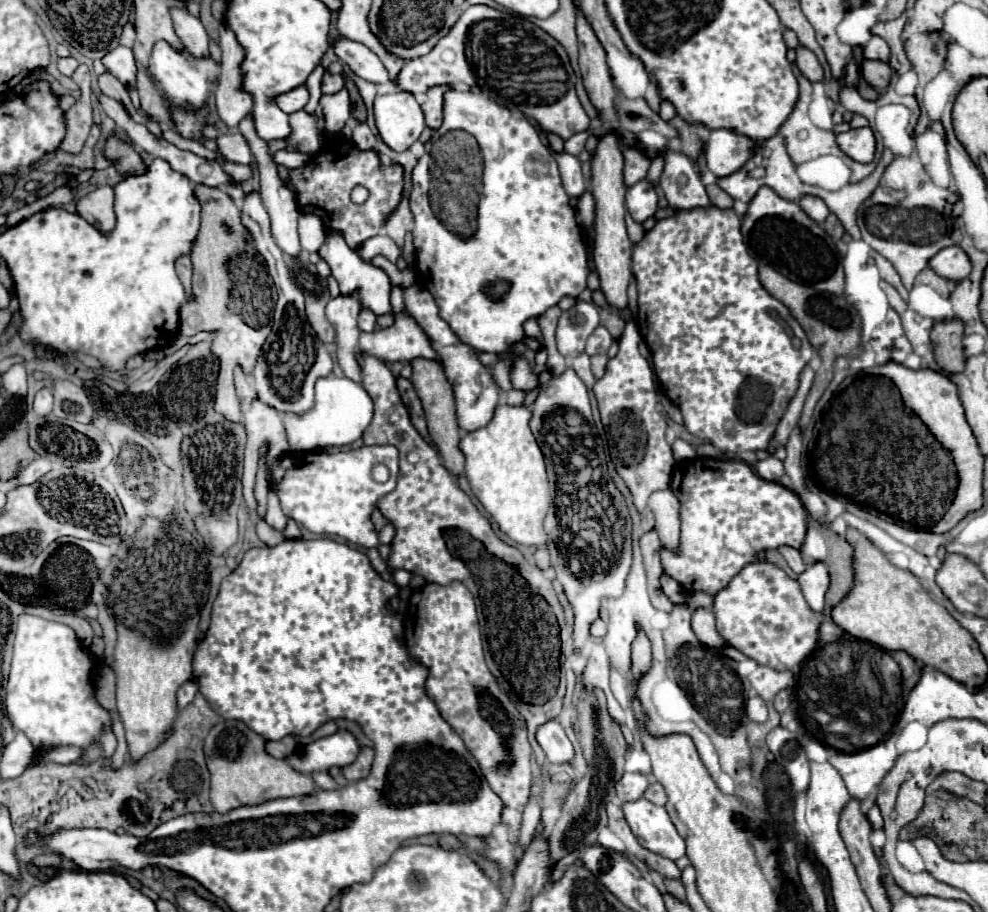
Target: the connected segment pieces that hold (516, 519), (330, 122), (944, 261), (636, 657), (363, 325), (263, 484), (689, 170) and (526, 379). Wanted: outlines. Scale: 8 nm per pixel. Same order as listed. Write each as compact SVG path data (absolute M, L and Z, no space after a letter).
M501 404L487 426L461 438L459 448L465 456L465 476L471 490L493 516L499 530L517 544L538 548L547 542L543 520L551 506L551 492L543 454L529 430L529 420L529 408Z
M345 88L337 94L323 96L319 102L319 108L323 114L325 130L331 134L339 134L343 126L347 124L347 120L351 118L351 102L349 102L349 94Z
M949 246L939 250L931 260L929 260L929 268L939 274L941 278L959 282L963 278L967 278L967 274L971 272L971 262L967 258L967 254L963 250L959 250L959 246Z
M639 634L633 642L633 674L643 676L647 672L647 666L651 662L651 642L645 634Z
M361 310L361 314L359 314L359 328L363 332L373 332L375 330L375 320L377 320L375 314L371 314L369 310Z
M267 446L261 448L261 460L259 460L259 474L257 474L257 482L255 482L255 502L257 502L257 514L263 518L265 516L265 508L267 508L267 494L269 494L269 480L267 480Z
M665 150L665 182L659 182L659 190L665 194L667 202L675 210L691 210L699 206L709 206L709 196L695 170L689 156Z
M519 356L515 360L515 368L511 372L511 382L513 382L513 388L523 390L523 392L529 392L537 386L537 374L531 370L525 356Z

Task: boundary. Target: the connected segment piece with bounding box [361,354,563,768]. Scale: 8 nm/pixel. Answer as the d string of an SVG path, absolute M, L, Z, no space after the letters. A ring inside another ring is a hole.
M363 356L363 388L375 402L373 422L363 432L363 442L391 444L399 450L401 472L391 494L379 500L381 514L395 526L391 554L387 566L391 570L407 570L423 576L427 582L463 582L475 596L485 662L503 688L517 712L523 714L531 748L537 756L539 768L547 764L543 750L535 742L535 726L557 718L563 698L555 698L559 690L559 624L551 604L539 590L543 572L527 562L523 554L499 540L485 516L479 514L469 496L457 486L453 476L443 468L437 450L427 444L413 428L407 408L403 406L395 378L389 368L373 358ZM415 452L419 462L411 464L407 458Z

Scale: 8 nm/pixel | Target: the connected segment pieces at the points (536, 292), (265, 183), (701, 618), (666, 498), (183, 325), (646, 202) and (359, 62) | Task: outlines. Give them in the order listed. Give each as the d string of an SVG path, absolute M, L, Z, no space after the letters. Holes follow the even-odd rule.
M447 90L443 96L443 126L439 132L447 130L467 130L483 150L479 230L471 242L459 242L455 234L447 234L447 230L443 230L439 220L431 214L431 206L427 206L427 190L431 180L413 180L409 204L415 216L413 244L417 250L417 282L431 292L439 306L439 316L449 324L463 344L469 344L479 352L507 352L513 344L521 344L525 340L525 320L539 318L563 296L579 296L587 288L589 268L581 228L575 220L575 210L569 204L569 196L563 190L557 162L543 146L539 132L527 122L527 118L515 118L507 108L501 108L481 94ZM487 278L511 280L511 294L507 294L503 302L491 302L491 298L483 298L483 282L487 282Z
M245 118L241 124L239 124L239 130L243 134L243 138L247 140L257 164L259 164L259 176L261 176L261 202L269 214L269 220L271 220L271 234L275 238L275 244L287 254L287 256L293 256L297 258L301 254L301 246L299 246L299 234L297 234L297 218L299 218L299 206L295 202L295 194L291 194L291 190L287 190L287 186L283 186L283 180L277 176L277 166L271 158L271 154L267 152L267 142L261 140L257 134L255 134L255 128L253 128L253 122L251 118Z
M703 608L695 610L691 624L693 624L695 636L703 644L707 644L711 648L727 648L729 646L729 642L719 636L719 632L715 628L715 614L711 610L703 610Z
M657 490L649 498L649 510L655 514L655 530L661 544L675 548L679 544L679 500L671 490Z
M205 184L195 186L195 198L201 204L201 228L189 254L193 264L195 300L187 302L179 312L179 334L193 336L197 330L217 330L217 336L211 346L211 352L221 362L215 394L215 412L223 414L231 422L241 422L239 402L233 384L233 370L239 364L243 366L243 370L247 370L247 374L251 374L259 350L263 348L263 342L271 332L269 314L275 306L271 292L271 276L267 274L263 258L259 258L253 242L243 242L243 238L231 238L231 234L223 230L223 222L227 222L227 226L235 226L235 230L243 226L235 202L221 188L211 188Z
M641 180L635 186L627 188L625 204L627 204L627 210L629 210L631 218L635 222L643 224L657 210L657 192L647 180Z
M341 38L337 42L337 46L335 46L335 54L341 58L341 62L349 64L349 68L357 76L361 76L363 80L369 80L369 82L375 82L375 84L387 84L389 82L387 68L363 44L351 42L347 38Z

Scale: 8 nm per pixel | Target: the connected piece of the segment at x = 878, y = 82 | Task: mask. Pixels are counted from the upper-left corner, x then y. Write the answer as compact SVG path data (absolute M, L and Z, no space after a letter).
M863 60L861 62L861 76L871 84L877 92L885 92L891 78L891 68L879 60Z

